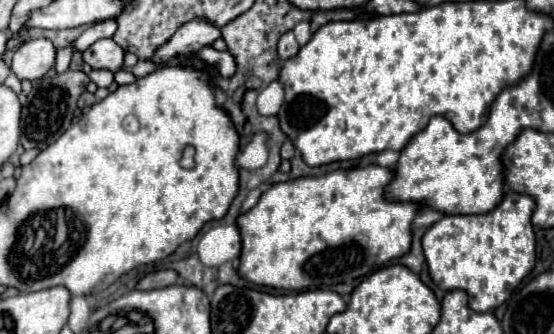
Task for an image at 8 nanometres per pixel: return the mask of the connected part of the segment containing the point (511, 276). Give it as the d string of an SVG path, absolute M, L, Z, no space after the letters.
M507 191L503 195L503 201L489 213L483 215L445 215L437 223L433 223L421 243L429 265L429 275L433 283L443 289L463 289L469 297L469 307L477 313L491 311L499 307L503 301L507 301L513 293L513 289L521 283L525 275L535 267L535 233L531 225L531 213L533 213L535 201L529 195Z

